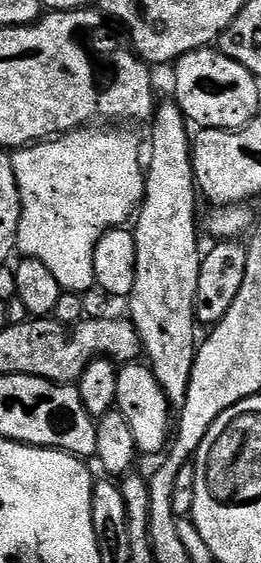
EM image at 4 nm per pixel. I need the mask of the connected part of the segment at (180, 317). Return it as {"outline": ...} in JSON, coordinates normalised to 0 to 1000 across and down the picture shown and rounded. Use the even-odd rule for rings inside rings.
{"outline":[[[609,181],[575,226],[575,268],[556,291],[559,341],[544,345],[544,359],[506,396],[513,426],[521,428],[521,506],[506,506],[506,520],[490,526],[498,554],[490,565],[529,586],[544,620],[567,650],[590,661],[598,677],[613,677],[613,691],[628,691],[636,709],[655,725],[690,726],[709,718],[720,700],[724,671],[736,670],[751,625],[743,606],[743,536],[751,513],[766,499],[766,471],[782,451],[759,440],[766,419],[766,341],[743,320],[743,272],[736,266],[736,233],[720,213],[697,202],[678,181]]]}

